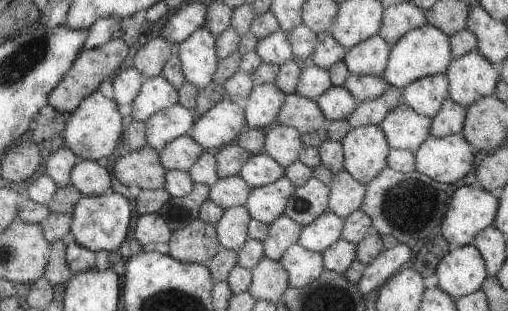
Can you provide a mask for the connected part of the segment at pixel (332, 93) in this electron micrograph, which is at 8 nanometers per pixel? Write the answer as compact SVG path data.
M343 85L331 86L315 100L326 122L345 119L361 101L349 94Z

